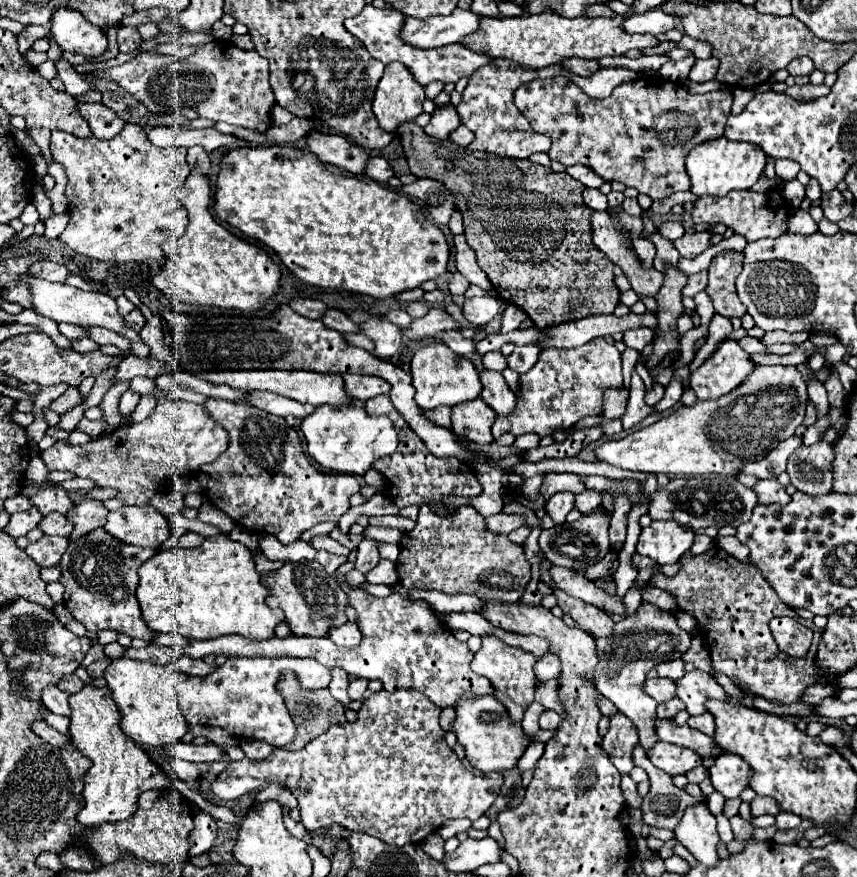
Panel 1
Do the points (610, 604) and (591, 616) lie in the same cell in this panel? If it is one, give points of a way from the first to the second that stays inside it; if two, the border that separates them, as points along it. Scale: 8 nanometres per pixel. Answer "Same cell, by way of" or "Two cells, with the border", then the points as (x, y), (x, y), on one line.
Two cells, with the border (551, 564), (548, 573), (556, 587), (559, 587), (565, 594), (581, 599), (584, 603), (602, 608), (606, 613), (611, 614)

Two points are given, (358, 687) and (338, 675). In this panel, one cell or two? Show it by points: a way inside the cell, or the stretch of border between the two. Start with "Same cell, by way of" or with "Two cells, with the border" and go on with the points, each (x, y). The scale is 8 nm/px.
Two cells, with the border (351, 682), (347, 690), (349, 700), (363, 700)

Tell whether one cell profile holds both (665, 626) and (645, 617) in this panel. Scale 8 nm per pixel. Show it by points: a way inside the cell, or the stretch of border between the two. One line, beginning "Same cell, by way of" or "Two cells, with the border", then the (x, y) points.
Same cell, by way of (655, 623)

